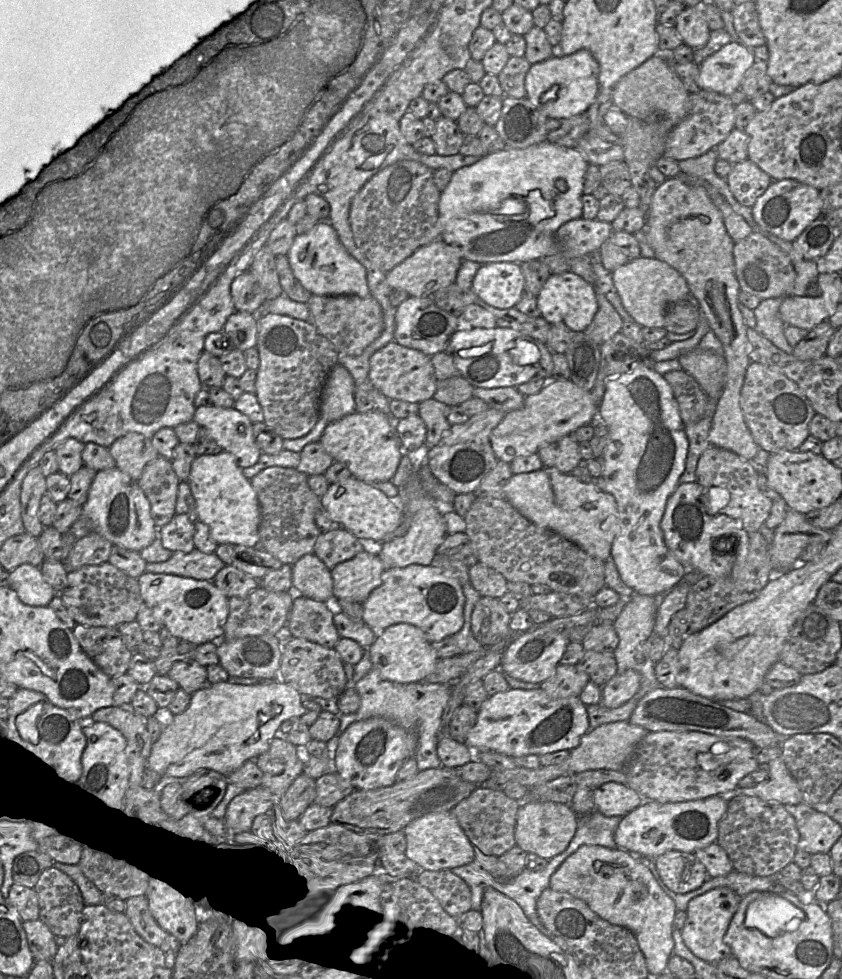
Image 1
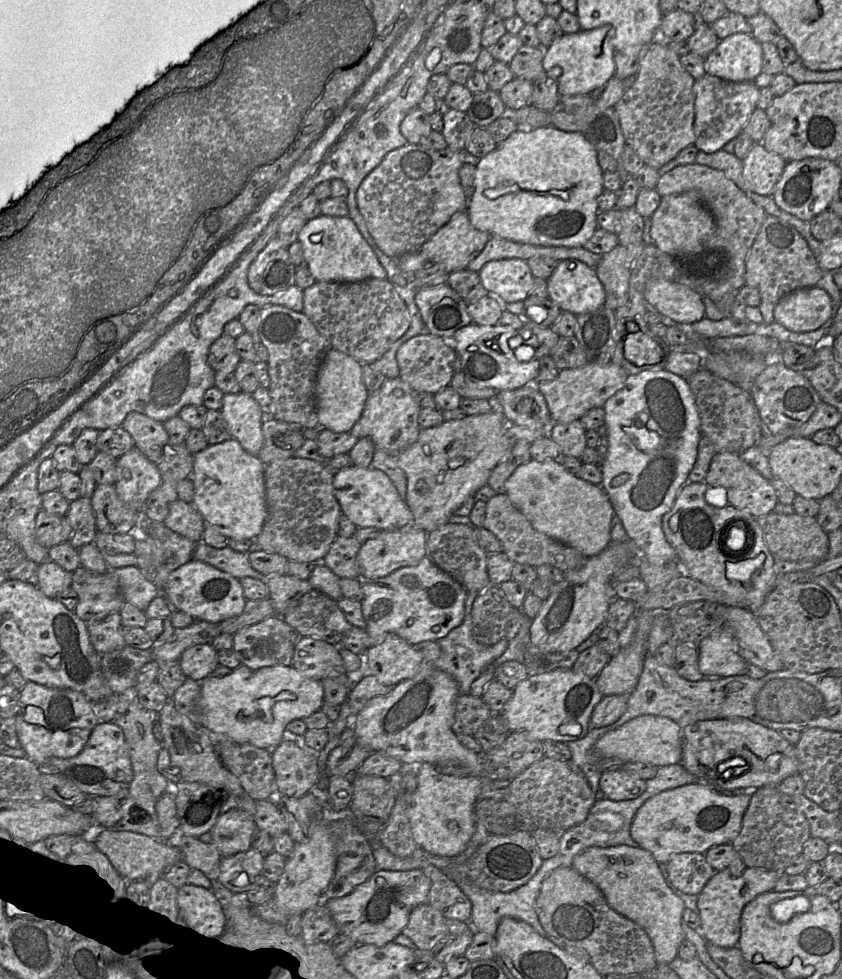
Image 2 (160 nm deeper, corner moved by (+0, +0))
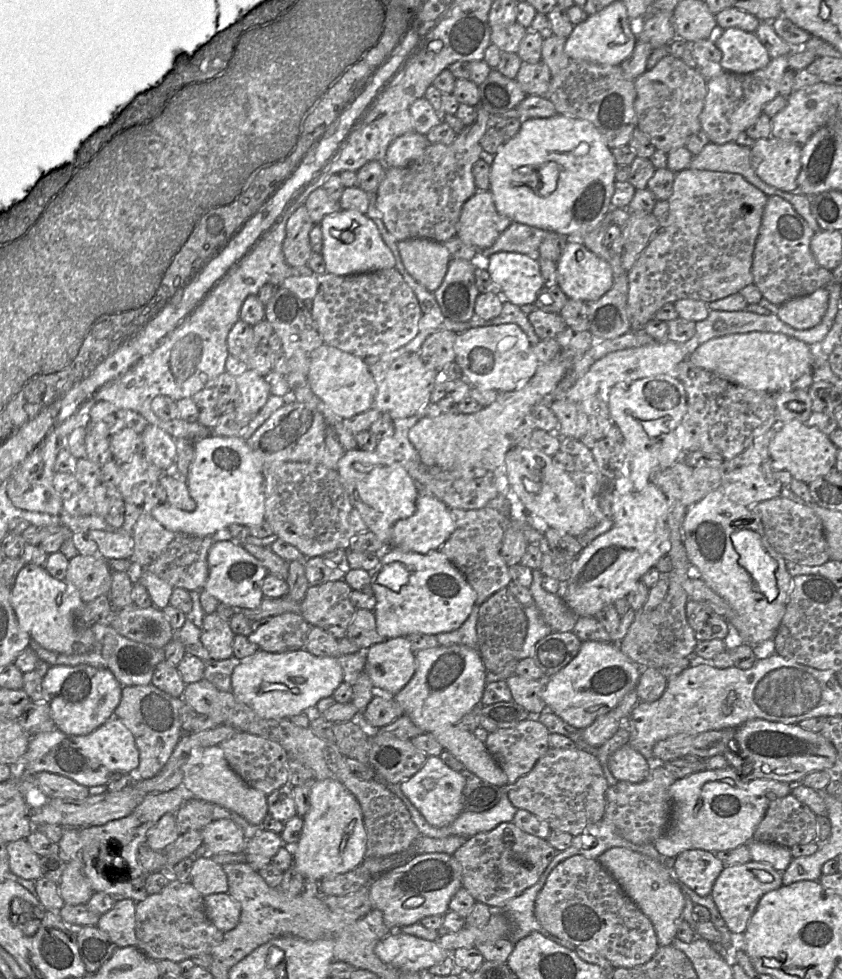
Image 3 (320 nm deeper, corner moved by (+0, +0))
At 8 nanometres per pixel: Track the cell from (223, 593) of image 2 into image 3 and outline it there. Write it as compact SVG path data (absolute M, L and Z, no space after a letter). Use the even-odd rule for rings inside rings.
M228 540L217 541L212 545L208 552L207 563L209 572L202 591L206 591L216 598L219 604L230 606L236 611L257 609L261 605L263 600L261 586L264 578L268 575L268 571L258 559L252 556L242 546L235 545Z

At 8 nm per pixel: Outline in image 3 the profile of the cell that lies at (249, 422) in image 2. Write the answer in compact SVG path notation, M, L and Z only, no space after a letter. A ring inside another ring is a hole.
M249 369L236 379L237 389L242 399L242 408L247 413L257 415L271 395L270 384L266 377L261 376L255 370Z

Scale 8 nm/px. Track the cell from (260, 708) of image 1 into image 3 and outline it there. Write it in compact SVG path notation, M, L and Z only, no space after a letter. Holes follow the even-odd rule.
M305 649L285 653L259 650L233 669L231 693L264 719L282 719L315 707L343 683L338 657L317 657Z

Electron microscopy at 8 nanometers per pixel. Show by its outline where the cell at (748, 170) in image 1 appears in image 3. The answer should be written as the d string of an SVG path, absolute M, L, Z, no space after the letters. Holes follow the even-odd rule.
M773 136L756 140L751 155L757 175L779 190L795 191L801 170L801 149L802 145Z

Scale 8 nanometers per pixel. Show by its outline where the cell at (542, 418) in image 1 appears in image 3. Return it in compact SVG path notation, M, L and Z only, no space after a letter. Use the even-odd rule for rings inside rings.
M666 340L609 352L591 365L589 370L564 393L564 398L575 403L582 403L598 392L609 392L616 384L631 383L641 378L667 374L677 364L688 359L689 355L682 344Z

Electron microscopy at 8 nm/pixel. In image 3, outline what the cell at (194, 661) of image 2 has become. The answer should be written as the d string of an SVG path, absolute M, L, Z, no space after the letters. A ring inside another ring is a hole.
M216 612L205 614L200 640L209 652L211 661L226 660L232 656L234 637L229 621L222 619Z

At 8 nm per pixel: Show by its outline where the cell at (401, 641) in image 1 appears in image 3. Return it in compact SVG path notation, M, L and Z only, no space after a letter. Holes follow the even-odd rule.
M406 637L374 644L365 651L365 658L365 671L371 684L382 694L395 695L415 673L416 653Z

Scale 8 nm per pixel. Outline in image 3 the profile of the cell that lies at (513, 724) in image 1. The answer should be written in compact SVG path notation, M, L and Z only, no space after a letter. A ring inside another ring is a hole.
M581 642L579 652L565 667L553 676L545 677L545 709L582 731L600 715L613 710L626 694L636 689L641 670L621 651L618 643Z

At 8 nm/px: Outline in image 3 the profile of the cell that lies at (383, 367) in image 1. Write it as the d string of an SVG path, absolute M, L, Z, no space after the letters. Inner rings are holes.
M449 330L430 335L423 343L419 354L424 363L437 373L455 361L455 341L457 333Z

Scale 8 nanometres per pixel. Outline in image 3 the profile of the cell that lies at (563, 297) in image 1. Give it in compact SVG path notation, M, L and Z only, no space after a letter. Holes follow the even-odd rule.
M568 242L556 263L557 285L568 298L587 303L600 298L612 286L610 264L584 244Z

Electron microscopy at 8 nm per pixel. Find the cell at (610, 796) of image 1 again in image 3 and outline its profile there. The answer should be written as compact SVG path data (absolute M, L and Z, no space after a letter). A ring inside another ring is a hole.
M624 745L608 759L611 773L618 781L639 783L646 779L653 765L636 749Z

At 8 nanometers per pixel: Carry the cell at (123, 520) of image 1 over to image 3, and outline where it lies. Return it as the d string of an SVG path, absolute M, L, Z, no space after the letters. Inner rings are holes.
M149 425L141 435L141 451L145 457L165 474L173 474L177 453L176 439L156 425Z

